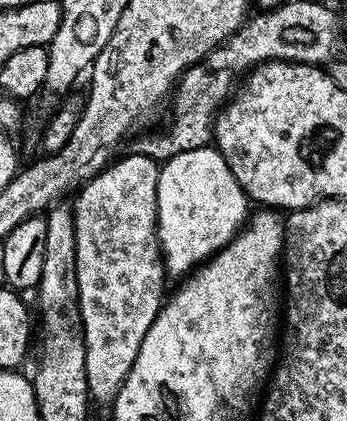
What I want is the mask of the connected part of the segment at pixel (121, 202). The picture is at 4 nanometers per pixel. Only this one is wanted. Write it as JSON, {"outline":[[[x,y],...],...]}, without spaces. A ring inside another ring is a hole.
{"outline":[[[148,154],[142,156],[125,156],[114,159],[108,168],[104,168],[98,176],[94,176],[88,184],[84,185],[76,193],[77,204],[72,207],[75,218],[75,266],[77,267],[77,281],[79,282],[79,310],[81,311],[81,328],[85,332],[85,369],[87,370],[87,386],[89,387],[89,399],[94,405],[112,405],[113,399],[119,394],[135,358],[139,354],[139,346],[143,346],[143,338],[155,322],[155,318],[161,313],[165,280],[167,273],[161,255],[161,243],[157,241],[157,183],[161,169],[158,161]]]}

